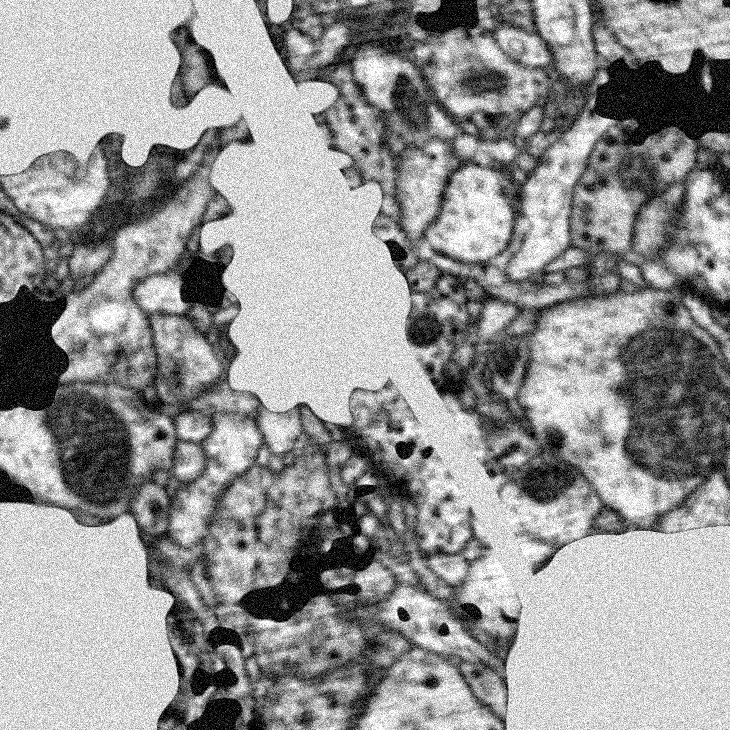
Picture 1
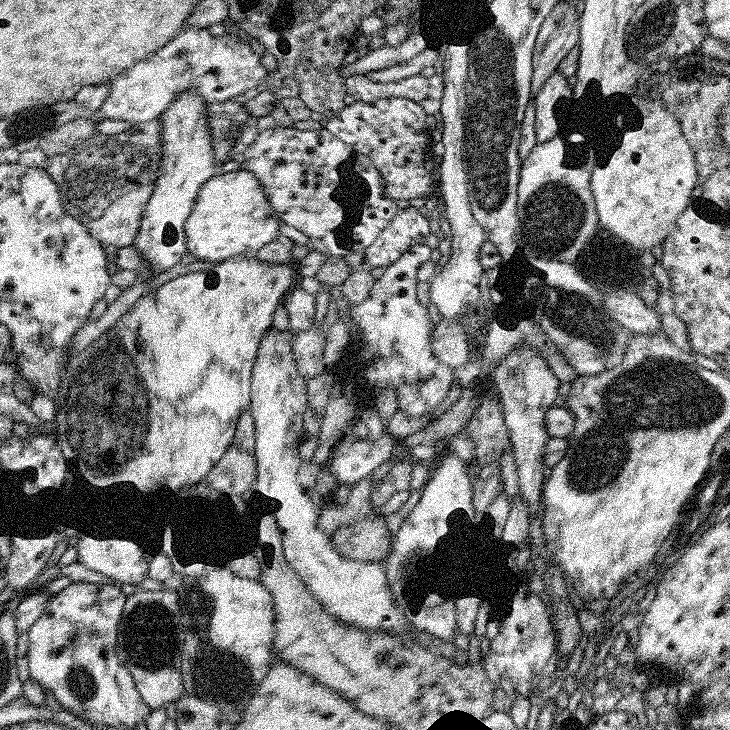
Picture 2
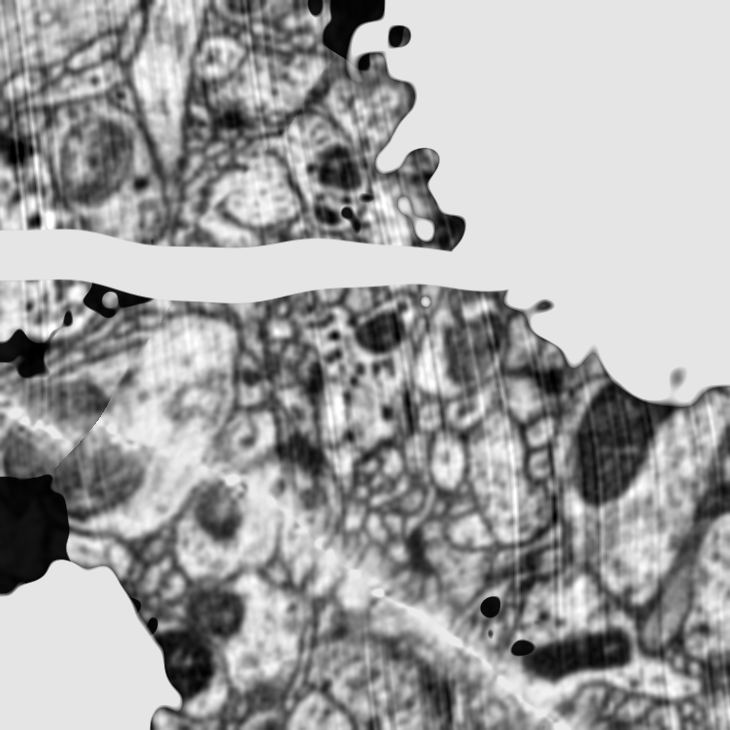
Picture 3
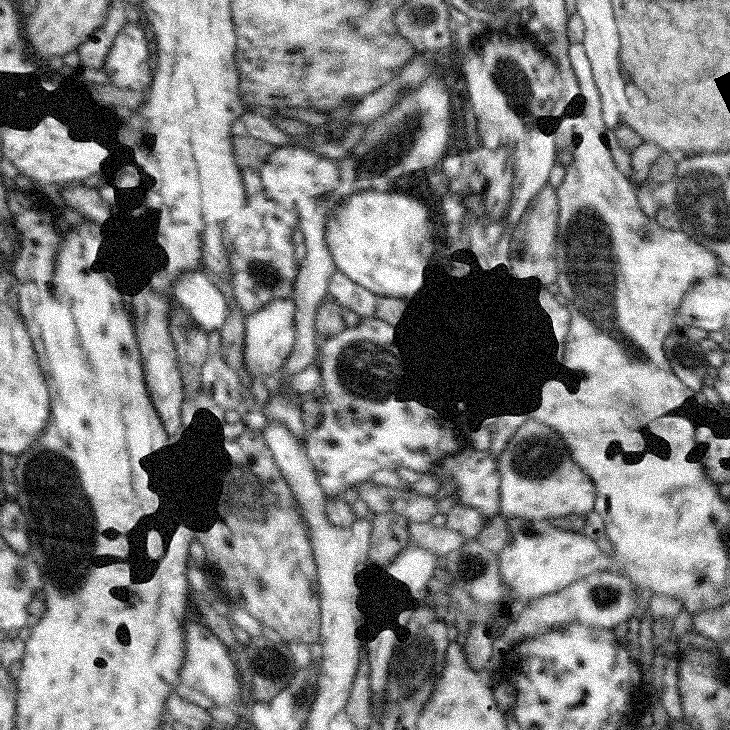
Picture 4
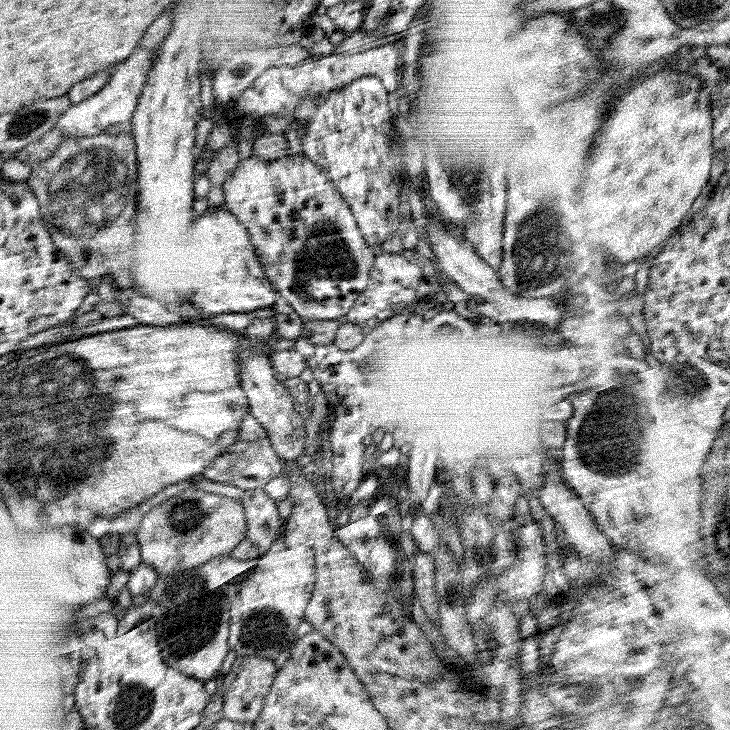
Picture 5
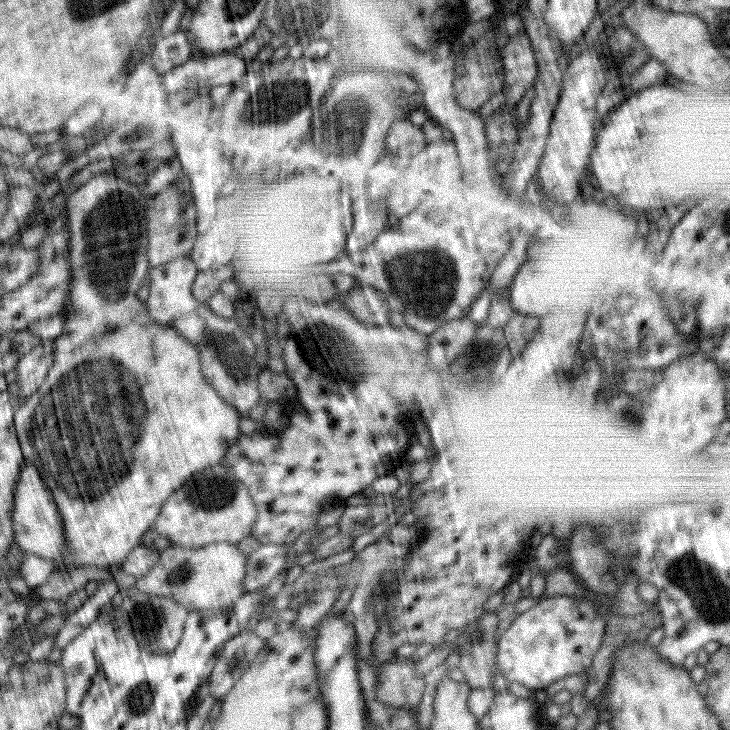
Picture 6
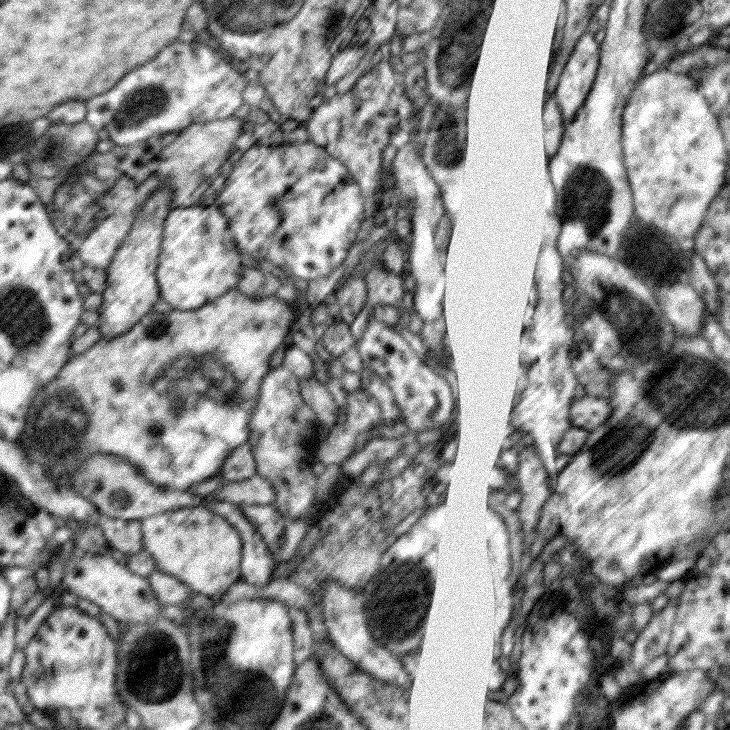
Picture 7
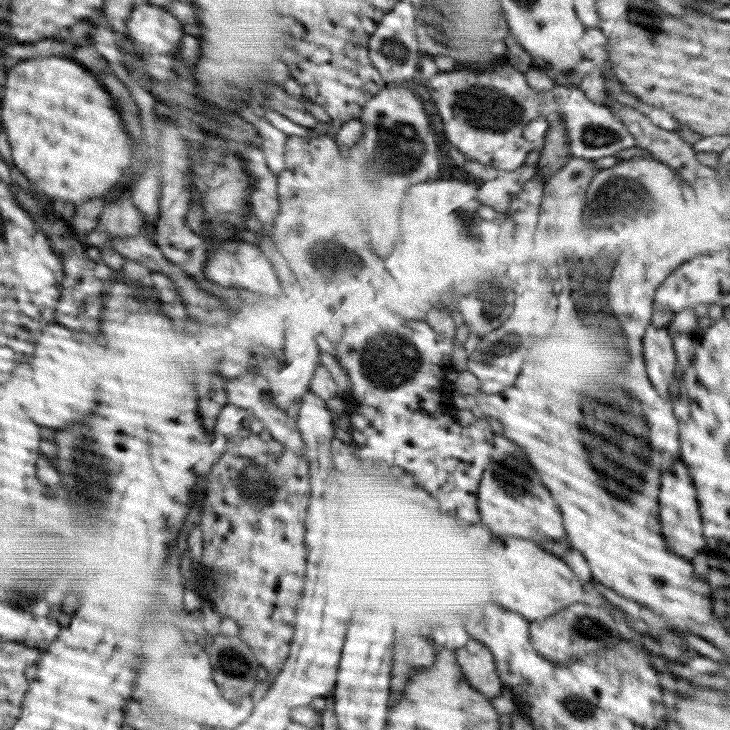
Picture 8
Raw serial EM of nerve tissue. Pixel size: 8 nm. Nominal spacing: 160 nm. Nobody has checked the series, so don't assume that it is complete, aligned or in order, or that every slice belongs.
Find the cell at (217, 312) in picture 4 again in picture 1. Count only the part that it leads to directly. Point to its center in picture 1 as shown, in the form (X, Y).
(171, 293)

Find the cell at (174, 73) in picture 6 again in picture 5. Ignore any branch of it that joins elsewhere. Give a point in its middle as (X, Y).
(244, 68)

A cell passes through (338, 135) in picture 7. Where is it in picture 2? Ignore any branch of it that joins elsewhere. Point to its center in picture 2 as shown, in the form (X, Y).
(389, 135)

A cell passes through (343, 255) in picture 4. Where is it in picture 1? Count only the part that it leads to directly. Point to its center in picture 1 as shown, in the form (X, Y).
(475, 221)

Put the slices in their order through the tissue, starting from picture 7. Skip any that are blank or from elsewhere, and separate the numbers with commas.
7, 2, 5, 3, 1, 6, 8, 4

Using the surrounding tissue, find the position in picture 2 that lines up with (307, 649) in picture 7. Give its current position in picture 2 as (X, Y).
(299, 641)

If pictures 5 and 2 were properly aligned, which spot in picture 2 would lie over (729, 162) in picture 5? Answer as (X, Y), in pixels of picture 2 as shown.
(712, 163)

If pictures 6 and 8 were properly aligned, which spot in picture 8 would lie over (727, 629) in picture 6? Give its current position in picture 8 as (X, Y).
(8, 620)

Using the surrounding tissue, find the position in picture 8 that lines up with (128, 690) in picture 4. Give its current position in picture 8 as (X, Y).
(110, 713)

